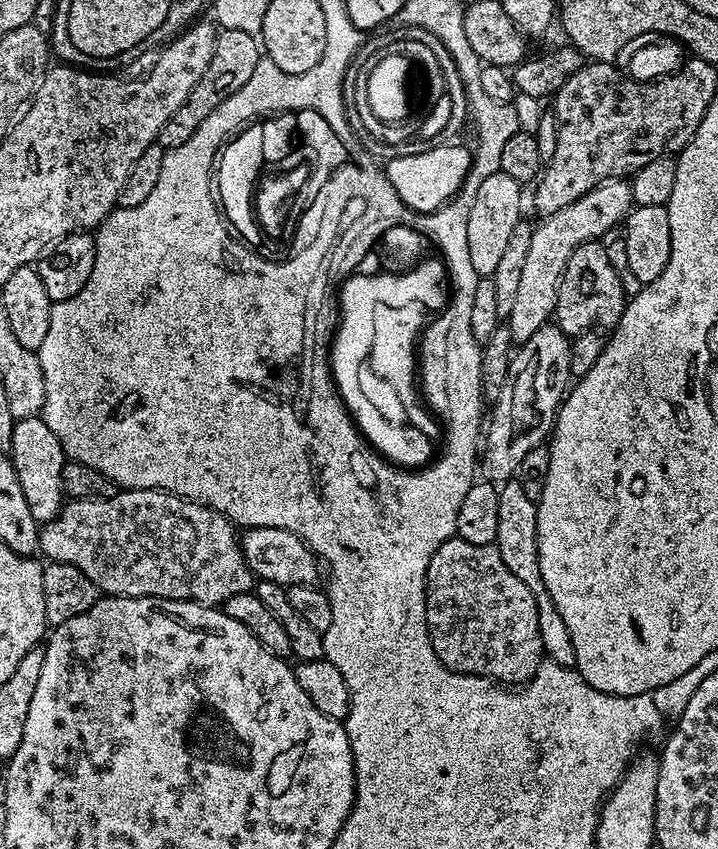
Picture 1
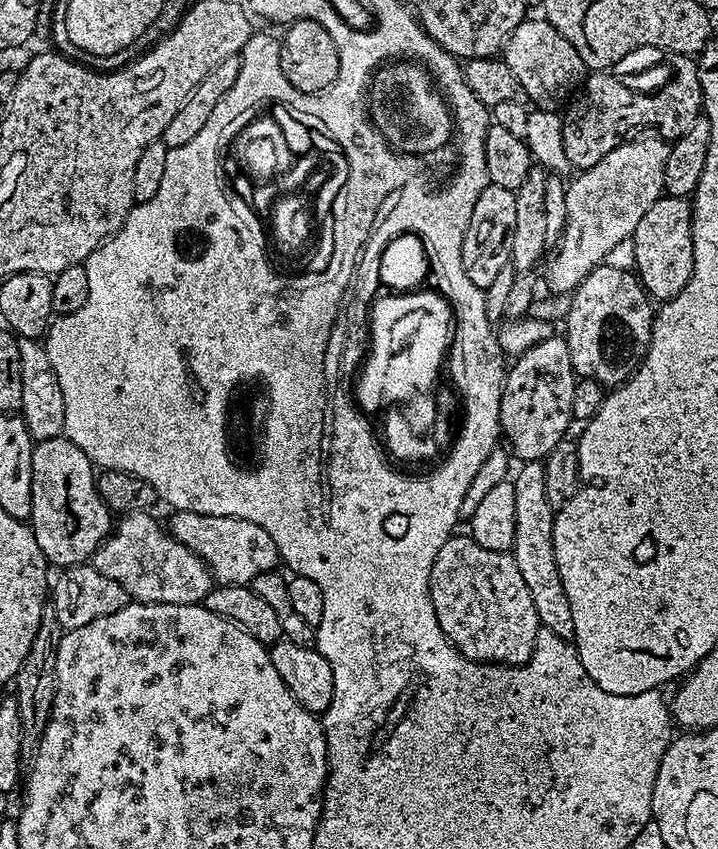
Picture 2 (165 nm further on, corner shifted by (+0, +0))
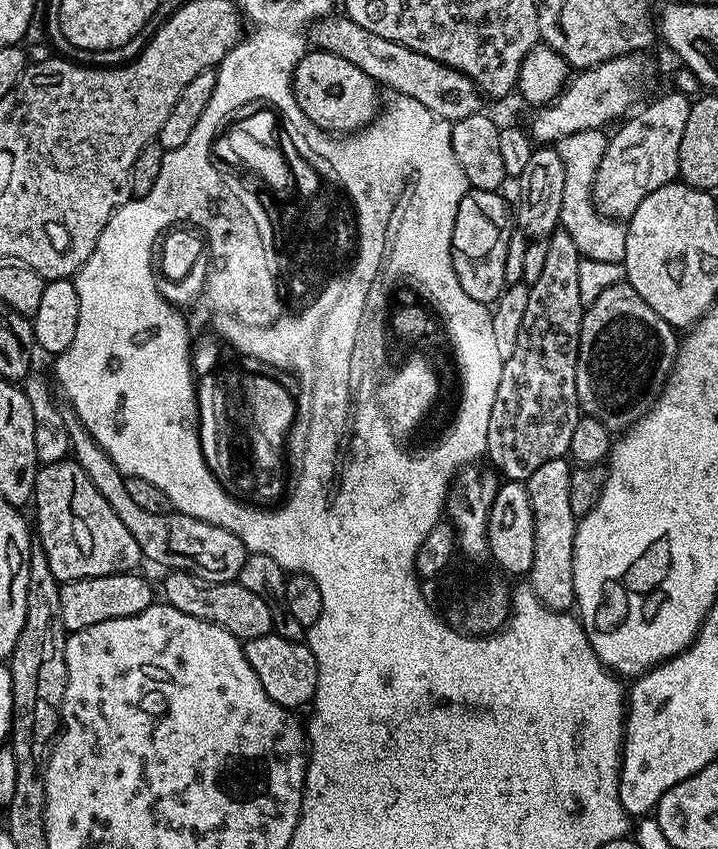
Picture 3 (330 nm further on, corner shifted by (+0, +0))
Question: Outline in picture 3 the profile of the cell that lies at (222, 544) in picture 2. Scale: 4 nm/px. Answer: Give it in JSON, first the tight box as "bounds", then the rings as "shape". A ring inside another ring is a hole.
{"bounds":[68,418,250,584],"shape":[[[74,418],[68,420],[68,443],[71,455],[82,466],[82,470],[86,470],[98,494],[102,494],[102,498],[110,502],[110,510],[118,514],[122,526],[130,530],[145,559],[158,562],[168,570],[185,574],[193,572],[194,575],[201,576],[201,581],[209,584],[226,584],[239,577],[250,553],[242,538],[238,538],[238,534],[217,524],[190,518],[175,510],[169,510],[166,514],[150,514],[150,510],[140,509],[130,498],[130,494],[126,494],[122,473],[114,466],[111,458],[95,444],[83,425]]]}

